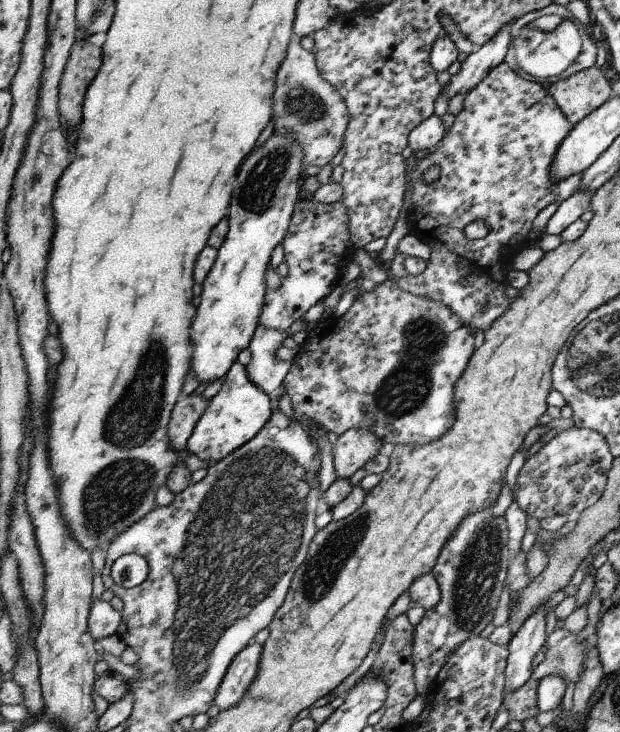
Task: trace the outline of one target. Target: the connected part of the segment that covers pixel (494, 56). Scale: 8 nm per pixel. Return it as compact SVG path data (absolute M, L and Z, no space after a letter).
M512 20L498 30L498 34L494 34L494 38L490 42L483 44L478 52L473 52L461 62L459 71L450 76L450 82L441 88L441 93L452 100L456 94L468 94L470 90L474 90L496 66L505 60L512 42L510 36L510 28L512 28Z

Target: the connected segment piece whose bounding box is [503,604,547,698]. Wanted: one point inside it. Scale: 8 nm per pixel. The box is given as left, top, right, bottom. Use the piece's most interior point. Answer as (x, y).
(526, 643)

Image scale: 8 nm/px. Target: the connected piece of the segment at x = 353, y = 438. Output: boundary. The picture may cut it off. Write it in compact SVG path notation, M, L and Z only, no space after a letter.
M367 427L352 428L333 438L333 460L336 478L350 478L356 470L387 447Z

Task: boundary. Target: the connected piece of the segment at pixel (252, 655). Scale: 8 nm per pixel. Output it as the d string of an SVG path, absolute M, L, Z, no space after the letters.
M255 642L241 650L228 666L222 684L218 686L214 703L221 711L236 706L258 674L262 644Z

